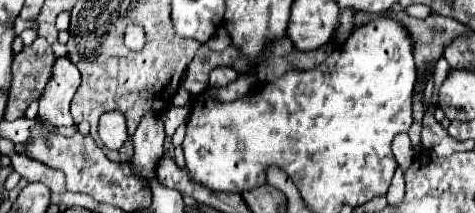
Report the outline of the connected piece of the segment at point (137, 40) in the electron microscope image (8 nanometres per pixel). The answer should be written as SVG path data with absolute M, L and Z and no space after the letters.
M128 25L124 35L124 44L132 51L141 51L145 44L145 33L140 25Z

